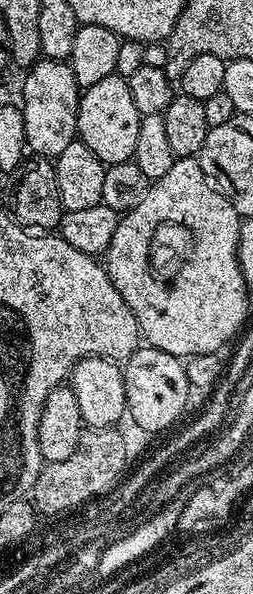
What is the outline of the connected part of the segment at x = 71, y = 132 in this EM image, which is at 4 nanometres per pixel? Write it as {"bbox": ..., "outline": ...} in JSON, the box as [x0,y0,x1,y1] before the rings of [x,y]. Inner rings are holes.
{"bbox":[20,60,80,158],"outline":[[[65,60],[38,61],[25,73],[20,107],[24,118],[27,149],[38,158],[56,158],[78,134],[78,97],[80,89]]]}

